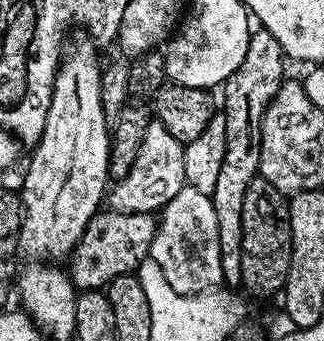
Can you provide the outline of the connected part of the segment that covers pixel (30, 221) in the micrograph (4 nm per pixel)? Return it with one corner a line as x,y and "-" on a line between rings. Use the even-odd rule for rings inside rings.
90,41
79,42
75,47
68,49
62,55
62,59
55,71
55,83
53,84
53,96
49,104
49,112
45,116
45,132
41,136
41,140
30,151
31,163
27,166
27,175
23,178
23,190
21,189
21,201
23,203
23,223
19,226
17,235
17,243
23,249
23,254
27,258
32,258
35,262
55,262
58,258
66,259
74,249
78,241
81,240
82,233
85,232
86,226
92,217
97,214
105,202
105,195
109,190
109,175
107,165
109,164
109,156
111,155
110,135
108,119
103,112
101,104
101,84
99,76
101,73
101,62
95,59
96,47

